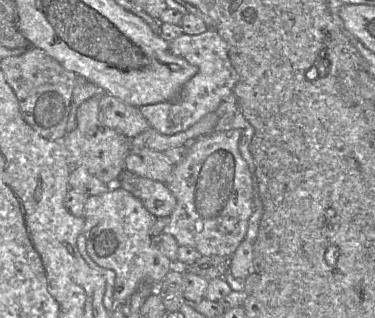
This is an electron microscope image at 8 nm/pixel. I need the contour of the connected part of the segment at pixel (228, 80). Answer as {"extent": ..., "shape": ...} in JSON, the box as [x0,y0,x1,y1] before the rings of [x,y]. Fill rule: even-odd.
{"extent":[139,28,238,135],"shape":[[[208,28],[199,35],[183,33],[169,42],[169,48],[172,54],[184,58],[191,65],[196,66],[198,71],[184,84],[175,100],[139,108],[150,127],[164,135],[186,131],[207,114],[215,112],[225,99],[234,96],[233,89],[238,81],[238,74],[228,56],[228,45],[213,28]]]}

